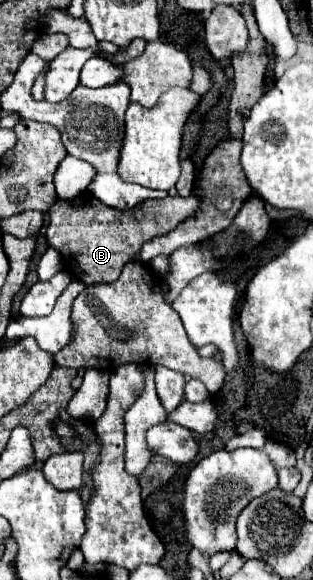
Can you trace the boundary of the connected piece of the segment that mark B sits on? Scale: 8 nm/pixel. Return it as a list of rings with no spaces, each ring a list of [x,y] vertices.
[[[89,192],[79,194],[75,200],[59,200],[49,210],[49,226],[47,226],[47,244],[59,250],[63,264],[67,270],[75,270],[69,274],[75,280],[91,286],[97,282],[113,282],[121,276],[121,270],[127,262],[133,262],[141,244],[163,236],[175,230],[181,222],[195,216],[201,200],[197,196],[167,196],[163,200],[145,200],[143,204],[131,210],[113,210]]]

